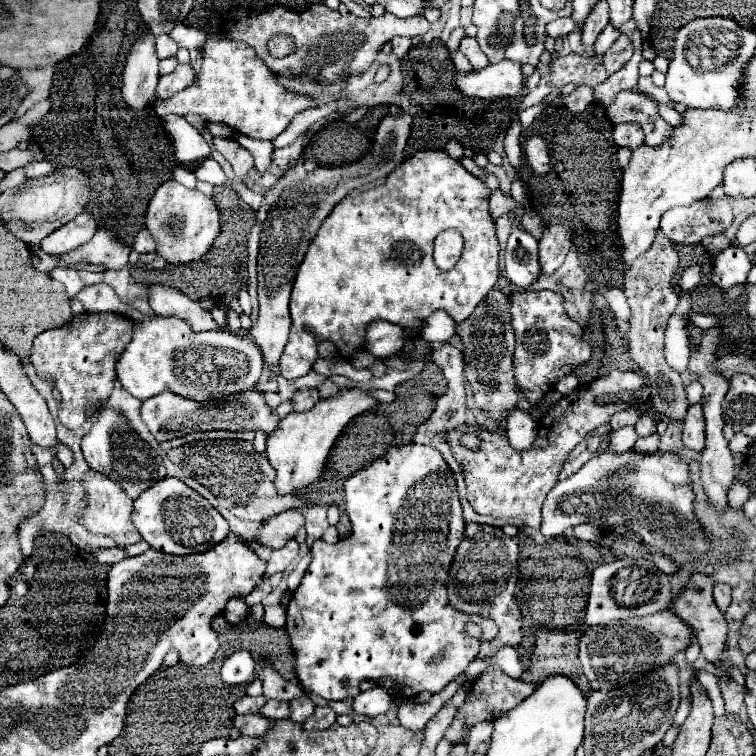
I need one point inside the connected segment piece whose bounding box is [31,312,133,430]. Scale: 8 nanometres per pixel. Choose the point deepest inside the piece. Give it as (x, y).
(80, 357)

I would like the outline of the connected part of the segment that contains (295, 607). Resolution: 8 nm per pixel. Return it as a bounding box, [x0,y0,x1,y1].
[287,444,499,700]

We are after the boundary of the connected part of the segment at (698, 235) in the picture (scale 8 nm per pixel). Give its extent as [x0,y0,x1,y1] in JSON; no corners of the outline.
[661,200,733,244]

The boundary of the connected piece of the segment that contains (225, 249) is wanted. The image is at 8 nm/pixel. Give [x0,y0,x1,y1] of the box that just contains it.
[151,188,257,318]

